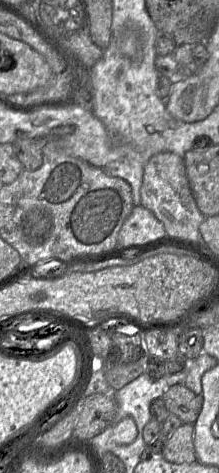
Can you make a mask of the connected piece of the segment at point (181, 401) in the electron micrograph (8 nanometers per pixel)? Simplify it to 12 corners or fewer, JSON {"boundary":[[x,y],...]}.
{"boundary":[[184,384],[162,396],[168,410],[183,423],[194,424],[203,395]]}

